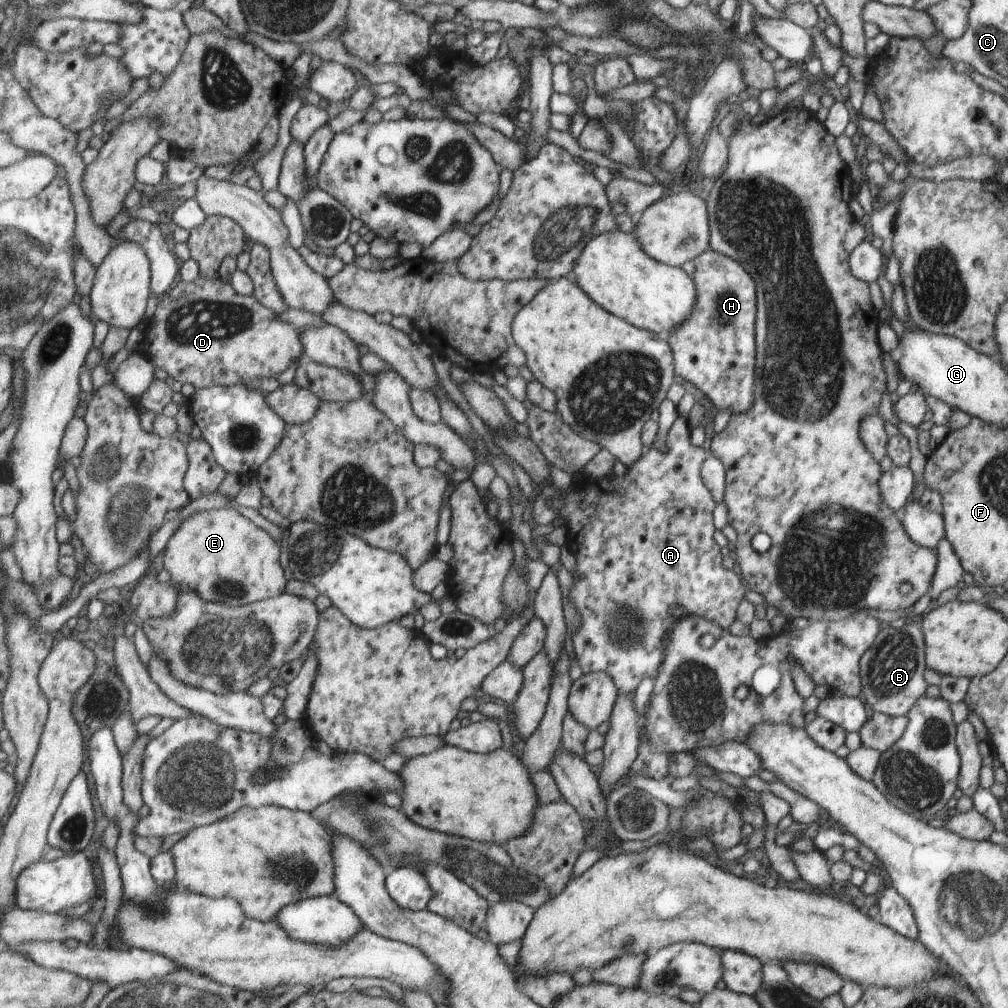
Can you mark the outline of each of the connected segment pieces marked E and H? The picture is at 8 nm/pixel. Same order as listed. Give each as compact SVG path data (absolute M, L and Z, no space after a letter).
M229 506L196 512L184 520L168 540L162 560L163 567L170 573L170 584L179 592L197 591L207 602L242 607L275 598L286 592L288 580L281 564L281 552L283 549L277 540L273 540L271 534L267 534L263 528L259 528L249 518L245 518L235 508Z
M713 250L694 260L696 304L692 314L665 338L674 352L675 374L691 382L717 409L744 413L753 405L755 362L753 280L738 262Z

